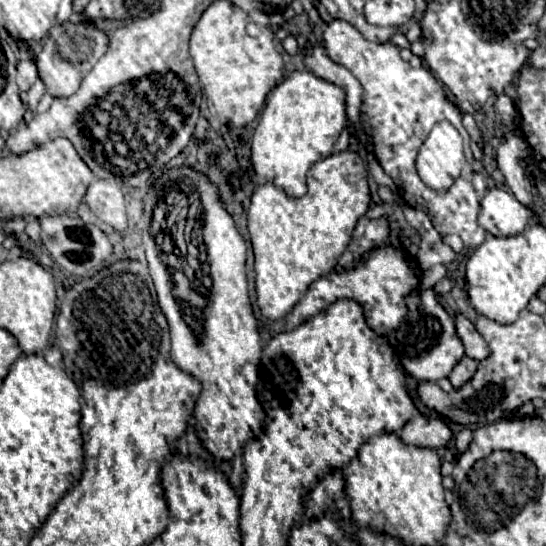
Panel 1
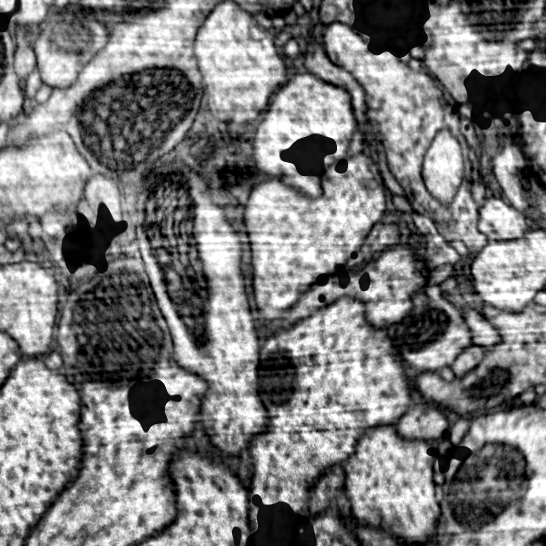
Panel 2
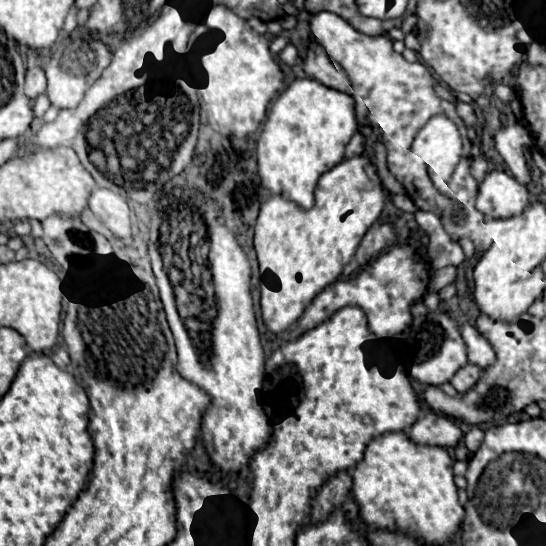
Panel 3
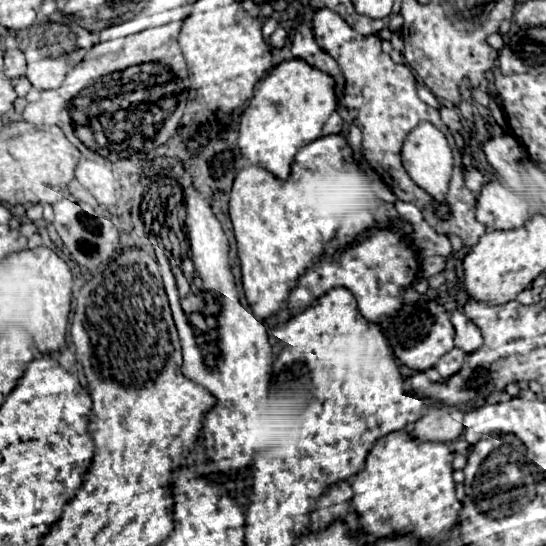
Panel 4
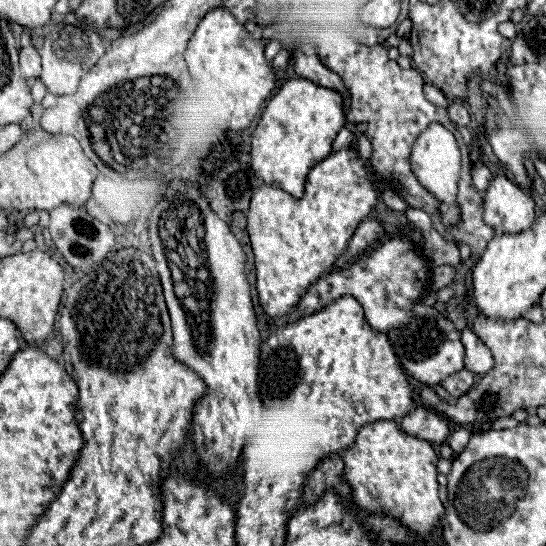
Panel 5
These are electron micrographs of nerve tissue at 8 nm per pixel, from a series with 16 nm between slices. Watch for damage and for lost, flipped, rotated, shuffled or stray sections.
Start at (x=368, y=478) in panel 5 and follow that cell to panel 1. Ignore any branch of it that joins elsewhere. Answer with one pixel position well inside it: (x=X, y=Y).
(x=395, y=489)

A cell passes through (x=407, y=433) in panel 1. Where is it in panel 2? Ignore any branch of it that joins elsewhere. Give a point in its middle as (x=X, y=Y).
(x=429, y=426)

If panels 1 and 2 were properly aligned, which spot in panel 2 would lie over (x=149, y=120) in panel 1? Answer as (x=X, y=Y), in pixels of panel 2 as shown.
(x=147, y=114)

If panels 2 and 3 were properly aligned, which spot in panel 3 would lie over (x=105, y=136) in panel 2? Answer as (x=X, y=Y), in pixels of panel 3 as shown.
(x=111, y=153)

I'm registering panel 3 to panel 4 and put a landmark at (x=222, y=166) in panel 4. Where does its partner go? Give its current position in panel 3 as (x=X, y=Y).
(x=245, y=198)

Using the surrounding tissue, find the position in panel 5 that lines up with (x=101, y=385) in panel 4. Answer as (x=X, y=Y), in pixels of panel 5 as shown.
(x=88, y=372)

